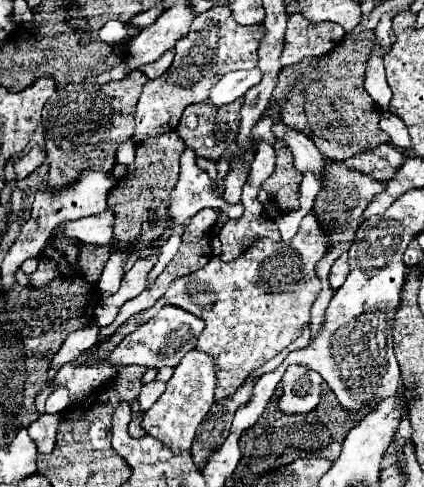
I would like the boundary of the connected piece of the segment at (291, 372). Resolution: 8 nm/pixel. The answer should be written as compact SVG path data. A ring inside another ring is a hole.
M290 366L282 376L278 406L284 414L308 414L320 402L322 376L304 366Z

